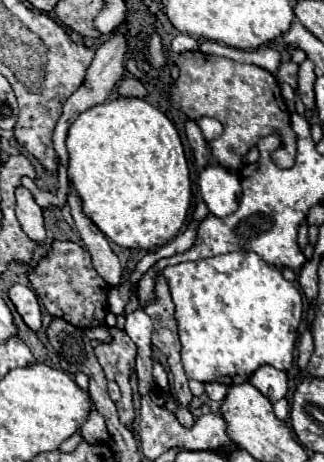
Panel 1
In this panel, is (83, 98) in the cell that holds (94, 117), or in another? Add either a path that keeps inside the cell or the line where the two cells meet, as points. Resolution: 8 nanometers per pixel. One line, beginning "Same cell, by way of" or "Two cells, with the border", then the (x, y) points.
Two cells, with the border (67, 166), (68, 150), (66, 149), (66, 137), (72, 121), (80, 113), (87, 111), (90, 107), (94, 107), (94, 105), (105, 103), (112, 96)

